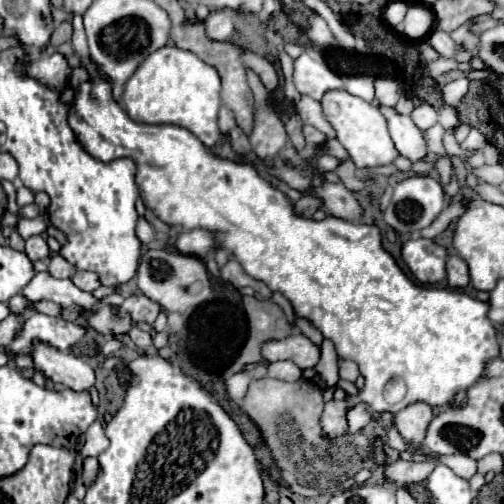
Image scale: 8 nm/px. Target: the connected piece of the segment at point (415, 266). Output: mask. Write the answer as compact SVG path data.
M412 238L402 244L402 260L422 284L438 284L446 278L446 250L428 238Z

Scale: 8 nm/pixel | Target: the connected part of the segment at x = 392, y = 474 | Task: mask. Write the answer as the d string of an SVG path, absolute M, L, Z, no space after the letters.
M398 460L384 468L384 476L388 482L396 486L408 486L412 482L422 482L434 470L434 462L404 462Z

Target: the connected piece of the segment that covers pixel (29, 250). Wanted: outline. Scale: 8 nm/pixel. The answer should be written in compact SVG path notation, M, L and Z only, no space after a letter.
M32 236L32 238L28 238L24 252L28 254L30 260L48 260L50 258L50 248L48 248L44 236Z

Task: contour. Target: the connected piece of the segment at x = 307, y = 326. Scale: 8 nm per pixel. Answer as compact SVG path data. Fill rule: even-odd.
M294 316L294 324L296 324L296 330L302 332L304 336L308 336L314 344L322 344L322 334L308 320L304 320L300 316Z

